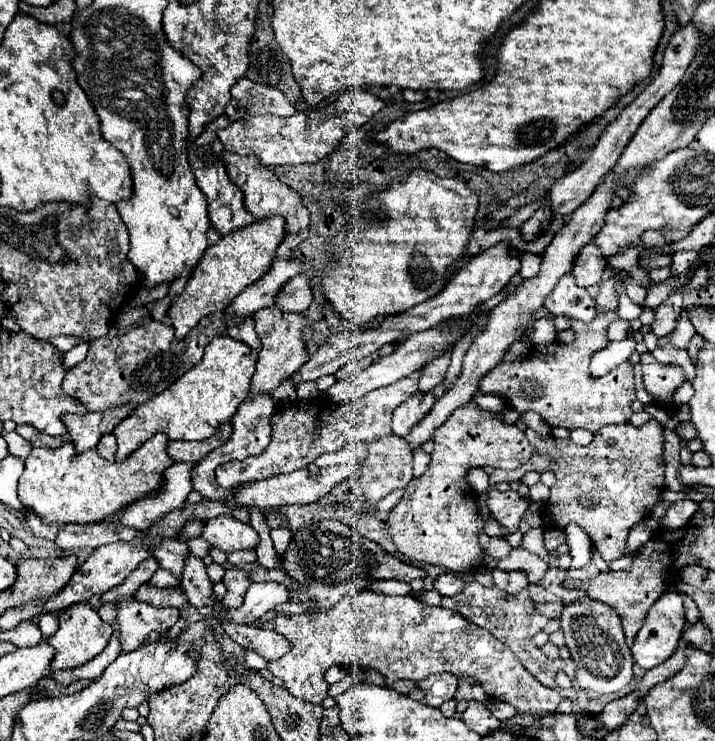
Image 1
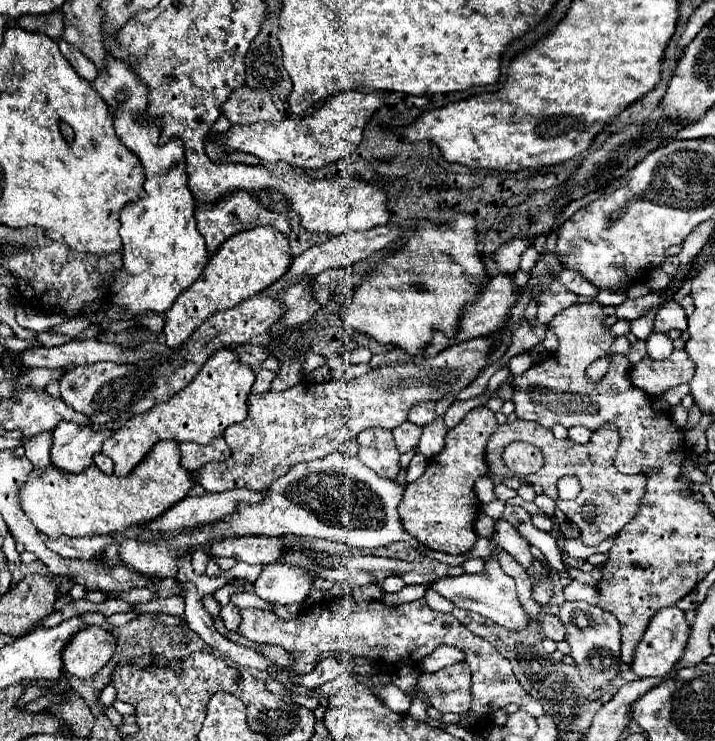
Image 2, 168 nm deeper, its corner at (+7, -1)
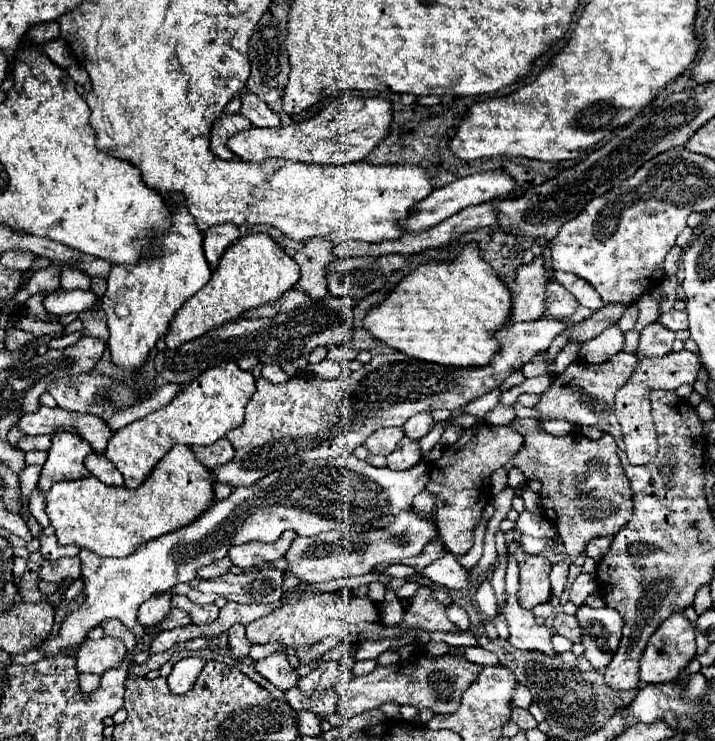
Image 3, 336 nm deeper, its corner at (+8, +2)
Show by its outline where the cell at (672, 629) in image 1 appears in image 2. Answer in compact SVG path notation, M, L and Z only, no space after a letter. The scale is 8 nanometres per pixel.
M679 607L661 609L651 619L651 623L645 631L645 637L635 651L635 659L633 659L631 669L637 673L637 677L665 677L673 669L673 665L677 661L681 661L689 633L691 633L691 627L685 621L685 613Z

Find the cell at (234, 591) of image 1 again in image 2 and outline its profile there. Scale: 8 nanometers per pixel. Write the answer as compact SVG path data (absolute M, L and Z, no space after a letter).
M231 603L225 605L225 607L221 607L221 619L225 621L225 627L227 627L229 631L237 633L239 623L241 623L241 615L239 615L239 609L237 609L237 607L233 607Z

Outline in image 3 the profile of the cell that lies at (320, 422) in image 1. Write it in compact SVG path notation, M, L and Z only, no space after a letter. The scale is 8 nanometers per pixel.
M540 318L502 328L494 334L500 348L486 366L454 368L392 352L372 356L368 364L336 380L300 374L288 382L270 384L258 378L242 426L226 434L236 450L234 460L212 468L212 474L216 482L232 488L250 486L270 472L292 464L350 454L378 428L404 426L404 422L418 412L432 412L436 408L454 410L498 388L512 372L530 362L534 354L548 350L554 336L562 330L564 322L556 318Z

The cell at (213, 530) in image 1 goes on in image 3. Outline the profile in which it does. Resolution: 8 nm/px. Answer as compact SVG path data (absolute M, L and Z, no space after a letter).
M286 530L276 542L264 544L264 542L250 542L250 544L240 544L232 546L228 550L228 558L232 560L234 566L238 568L248 568L248 566L258 566L262 562L272 562L278 560L286 554L290 548L290 542L296 538L292 530Z

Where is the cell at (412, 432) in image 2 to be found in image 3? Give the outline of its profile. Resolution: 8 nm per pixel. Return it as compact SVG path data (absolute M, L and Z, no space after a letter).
M404 436L396 450L388 456L388 468L390 470L408 470L414 464L420 462L420 442Z

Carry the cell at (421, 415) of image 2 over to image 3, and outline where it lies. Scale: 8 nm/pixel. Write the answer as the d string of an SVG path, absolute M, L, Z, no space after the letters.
M422 412L422 414L416 414L412 416L402 428L406 432L406 436L414 438L414 440L420 440L422 436L426 436L434 426L434 418L430 412Z

